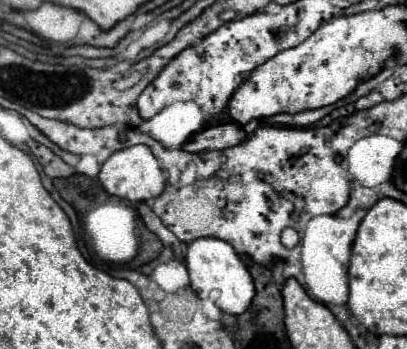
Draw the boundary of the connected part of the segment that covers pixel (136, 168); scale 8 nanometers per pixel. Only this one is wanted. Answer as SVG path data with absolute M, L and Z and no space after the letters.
M134 145L134 147L120 149L114 155L110 155L98 173L98 181L108 195L128 199L132 203L158 197L164 189L164 183L166 183L162 171L160 171L158 159L152 155L152 151L146 145Z

